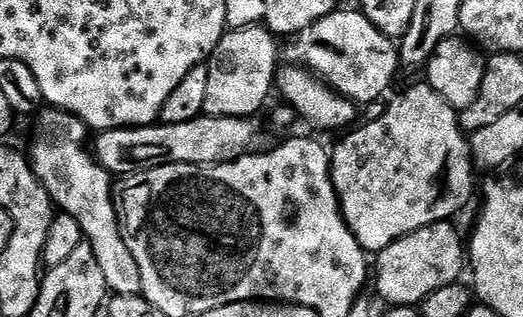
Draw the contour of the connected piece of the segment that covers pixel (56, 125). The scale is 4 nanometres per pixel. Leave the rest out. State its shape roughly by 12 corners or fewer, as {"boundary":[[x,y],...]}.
{"boundary":[[46,106],[27,158],[113,295],[145,273],[121,235],[115,179],[83,120]]}

